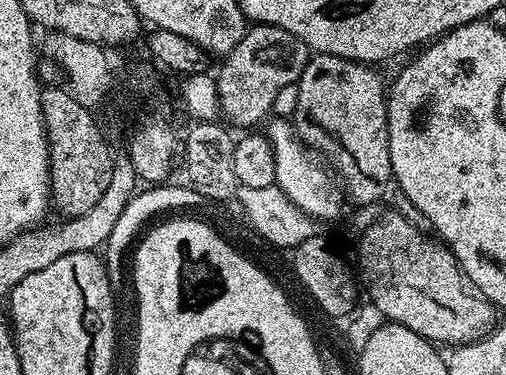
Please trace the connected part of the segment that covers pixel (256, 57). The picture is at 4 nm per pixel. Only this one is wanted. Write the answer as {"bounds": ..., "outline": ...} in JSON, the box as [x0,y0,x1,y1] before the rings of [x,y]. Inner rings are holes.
{"bounds":[215,24,310,130],"outline":[[[269,24],[251,25],[237,46],[221,61],[221,68],[215,75],[218,90],[221,117],[230,120],[234,125],[246,130],[257,127],[260,120],[265,121],[272,112],[274,100],[281,89],[297,83],[301,72],[310,59],[310,49],[298,38],[294,38],[289,31]]]}

